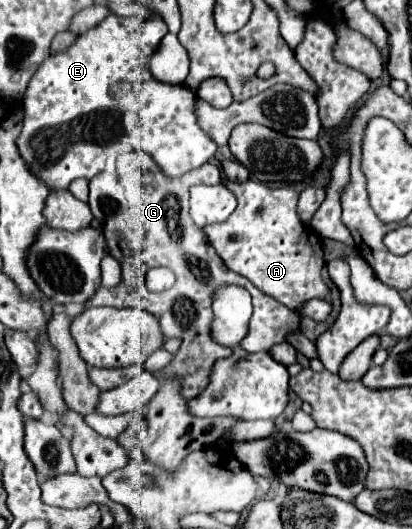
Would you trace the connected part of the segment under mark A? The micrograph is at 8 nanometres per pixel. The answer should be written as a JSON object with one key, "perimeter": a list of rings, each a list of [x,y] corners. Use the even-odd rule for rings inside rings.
{"perimeter":[[[225,180],[225,186],[237,196],[237,208],[223,224],[205,226],[203,232],[207,234],[211,246],[217,250],[217,254],[223,258],[223,262],[229,266],[229,270],[245,276],[251,280],[261,292],[273,296],[287,308],[295,310],[309,298],[321,298],[329,294],[329,288],[325,286],[321,278],[321,270],[325,268],[325,254],[321,240],[313,230],[309,230],[297,214],[297,194],[293,188],[269,188],[260,181],[247,180],[247,182],[231,182]]]}

